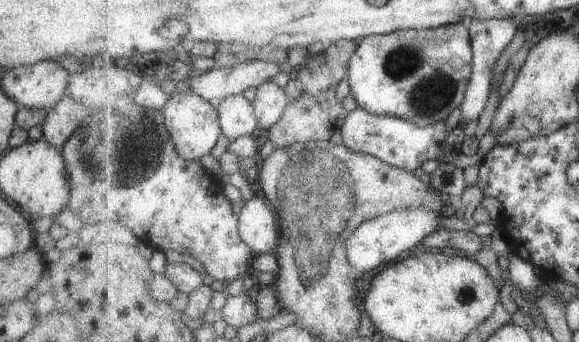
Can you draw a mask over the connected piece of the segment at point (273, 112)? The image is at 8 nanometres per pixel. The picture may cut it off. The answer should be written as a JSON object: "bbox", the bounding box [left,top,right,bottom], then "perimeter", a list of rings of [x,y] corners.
{"bbox":[255,80,291,137],"perimeter":[[[270,80],[258,88],[255,106],[260,120],[259,135],[264,137],[284,117],[291,98],[286,87]]]}

